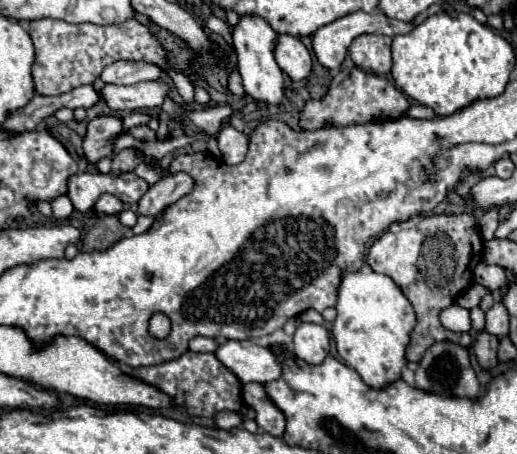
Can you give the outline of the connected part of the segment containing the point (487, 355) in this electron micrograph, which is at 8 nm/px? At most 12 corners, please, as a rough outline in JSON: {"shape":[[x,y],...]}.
{"shape":[[479,331],[473,341],[481,369],[497,367],[497,335]]}

